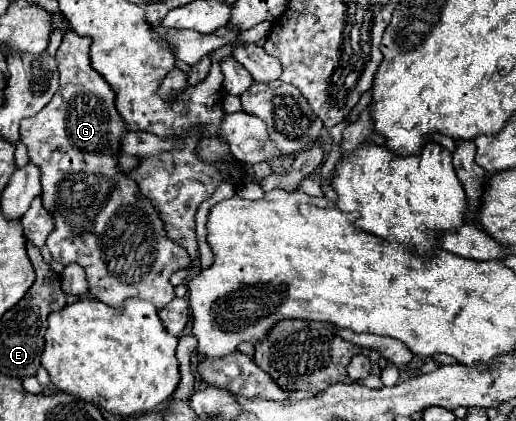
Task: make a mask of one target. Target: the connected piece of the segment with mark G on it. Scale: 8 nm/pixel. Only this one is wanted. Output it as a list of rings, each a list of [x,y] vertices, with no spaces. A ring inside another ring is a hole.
[[[73,30],[65,32],[55,56],[59,62],[61,86],[37,116],[21,122],[21,142],[27,146],[29,158],[41,168],[43,206],[51,210],[55,218],[55,230],[47,238],[47,248],[53,260],[65,266],[77,262],[85,268],[89,292],[97,300],[121,310],[127,298],[137,296],[153,302],[161,310],[175,298],[169,276],[189,262],[187,252],[167,238],[153,204],[139,192],[135,182],[117,170],[119,138],[125,134],[127,126],[115,110],[115,92],[89,64],[89,42],[89,38],[81,38]]]

